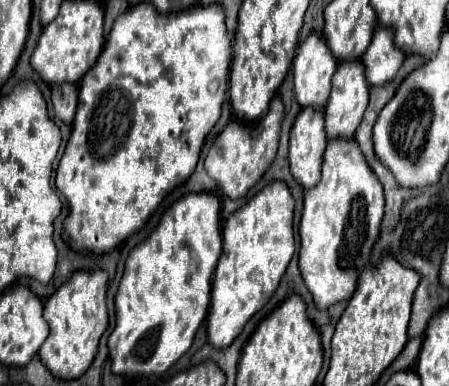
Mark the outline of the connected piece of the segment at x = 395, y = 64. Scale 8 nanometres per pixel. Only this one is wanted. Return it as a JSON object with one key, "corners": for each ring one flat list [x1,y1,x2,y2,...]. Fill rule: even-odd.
{"corners":[[377,28,367,54,363,54,361,62,365,66,365,76,371,86,387,84,397,70,401,68,405,54,395,46,393,32,389,28]]}

